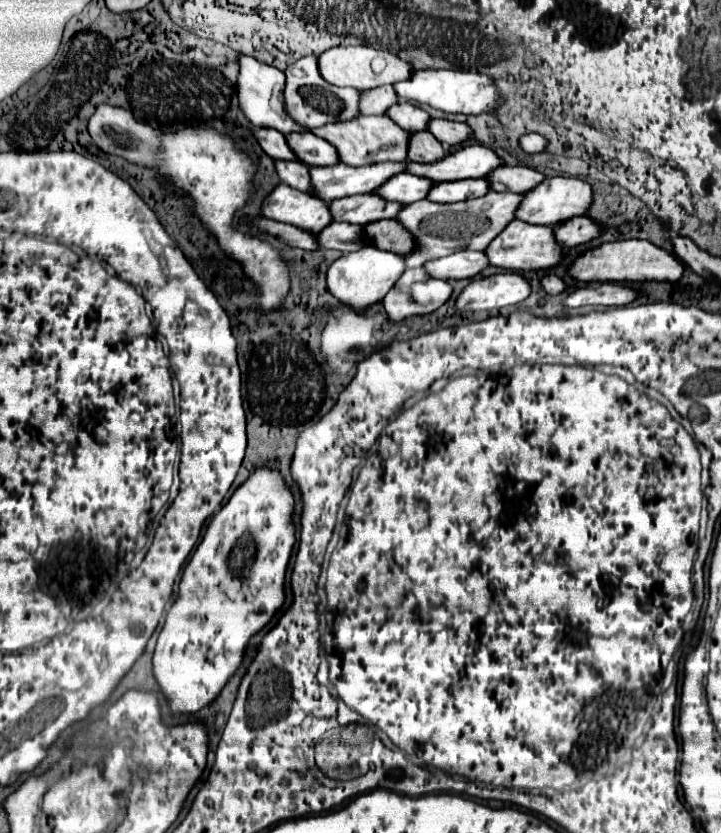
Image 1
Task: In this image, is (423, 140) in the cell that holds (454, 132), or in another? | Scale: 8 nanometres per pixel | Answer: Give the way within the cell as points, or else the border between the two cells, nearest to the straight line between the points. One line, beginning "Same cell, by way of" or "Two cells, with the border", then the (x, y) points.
Two cells, with the border (427, 130), (429, 131), (429, 133), (432, 133), (442, 144), (444, 144), (446, 148)

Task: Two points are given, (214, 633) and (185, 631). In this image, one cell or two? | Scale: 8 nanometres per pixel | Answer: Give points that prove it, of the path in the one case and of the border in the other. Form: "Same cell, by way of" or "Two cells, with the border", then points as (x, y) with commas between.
Same cell, by way of (204, 636), (202, 636), (187, 629)

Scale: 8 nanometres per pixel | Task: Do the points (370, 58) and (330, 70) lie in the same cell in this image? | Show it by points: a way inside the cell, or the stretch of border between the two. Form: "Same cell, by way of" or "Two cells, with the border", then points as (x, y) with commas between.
Same cell, by way of (350, 59)

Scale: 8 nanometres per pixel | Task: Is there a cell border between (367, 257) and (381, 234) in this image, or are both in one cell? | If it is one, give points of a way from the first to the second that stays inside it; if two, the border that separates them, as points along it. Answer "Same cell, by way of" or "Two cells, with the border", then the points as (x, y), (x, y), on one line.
Two cells, with the border (365, 245), (376, 247), (377, 249), (383, 251), (390, 251), (391, 253), (396, 253), (397, 255), (402, 256)

